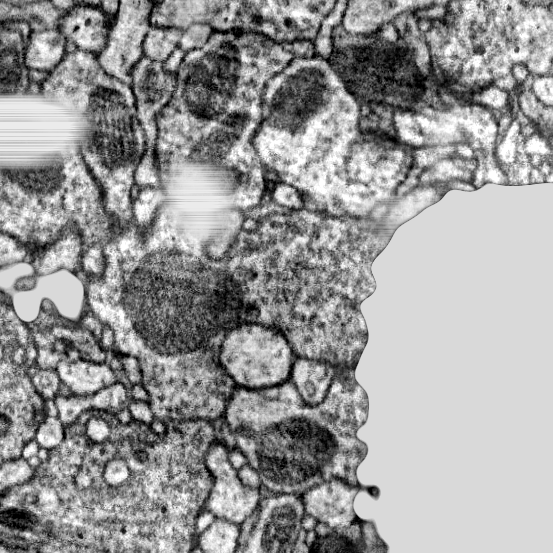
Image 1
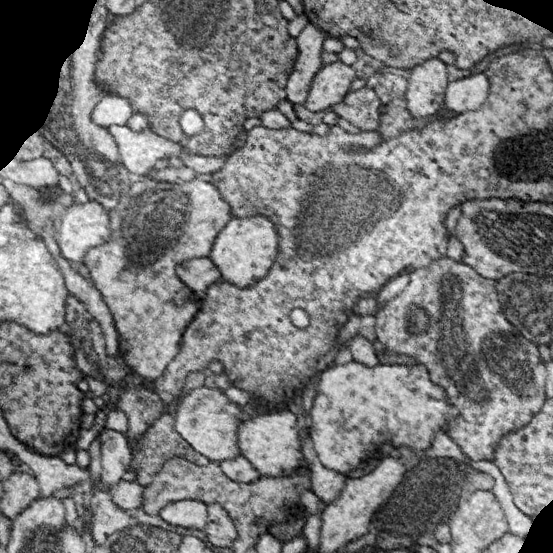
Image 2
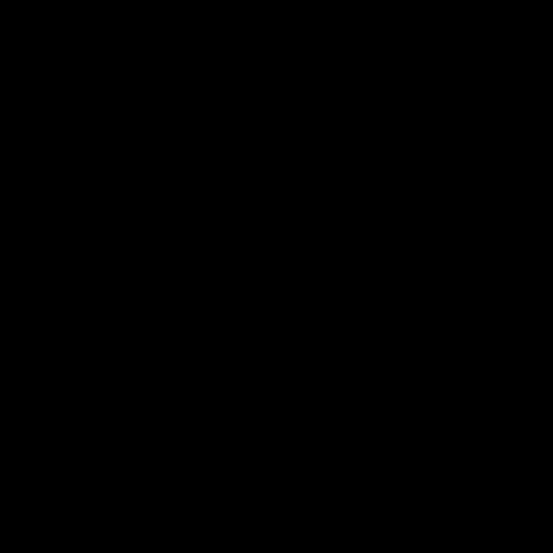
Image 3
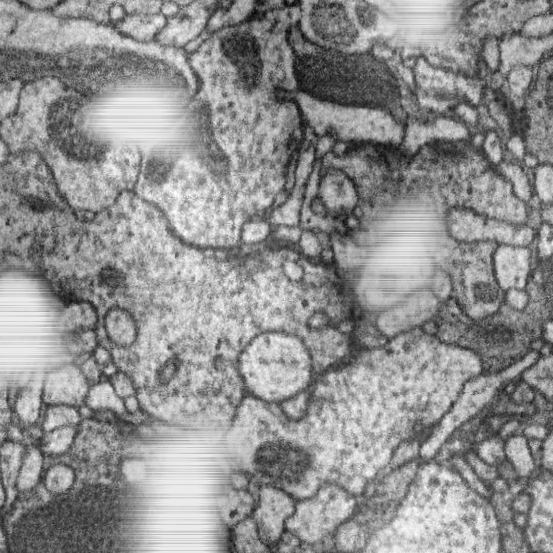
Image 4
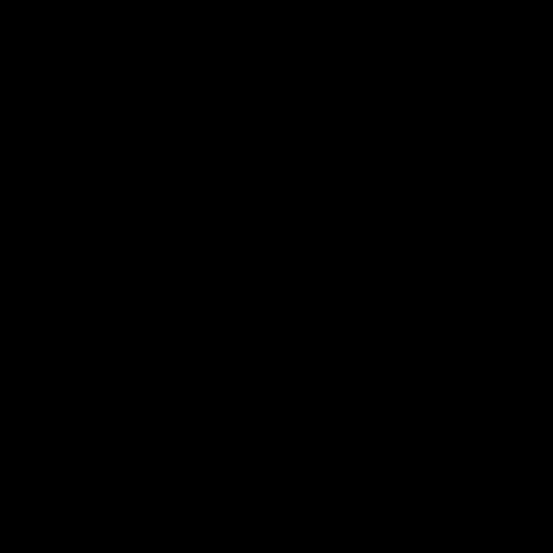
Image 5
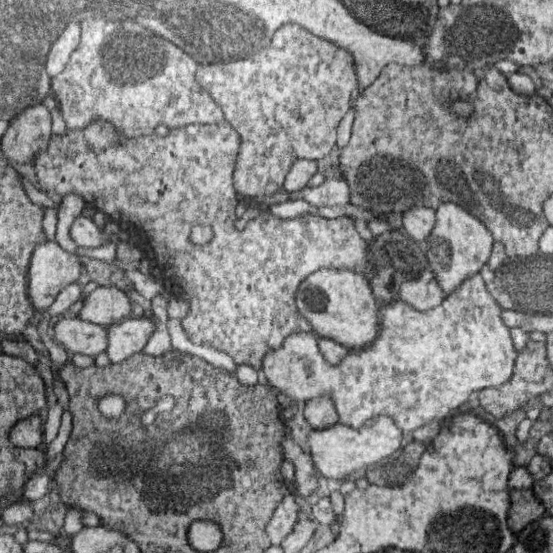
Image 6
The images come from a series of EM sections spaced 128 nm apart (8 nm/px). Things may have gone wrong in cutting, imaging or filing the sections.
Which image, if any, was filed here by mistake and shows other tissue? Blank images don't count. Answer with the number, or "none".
none

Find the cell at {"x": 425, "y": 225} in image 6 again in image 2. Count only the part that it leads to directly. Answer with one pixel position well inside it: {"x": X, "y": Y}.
{"x": 355, "y": 408}

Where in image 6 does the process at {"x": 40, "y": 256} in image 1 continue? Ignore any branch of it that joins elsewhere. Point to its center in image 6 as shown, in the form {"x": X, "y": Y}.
{"x": 52, "y": 270}

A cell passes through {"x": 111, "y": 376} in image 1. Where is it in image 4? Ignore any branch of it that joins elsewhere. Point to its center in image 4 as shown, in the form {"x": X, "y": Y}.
{"x": 65, "y": 386}

